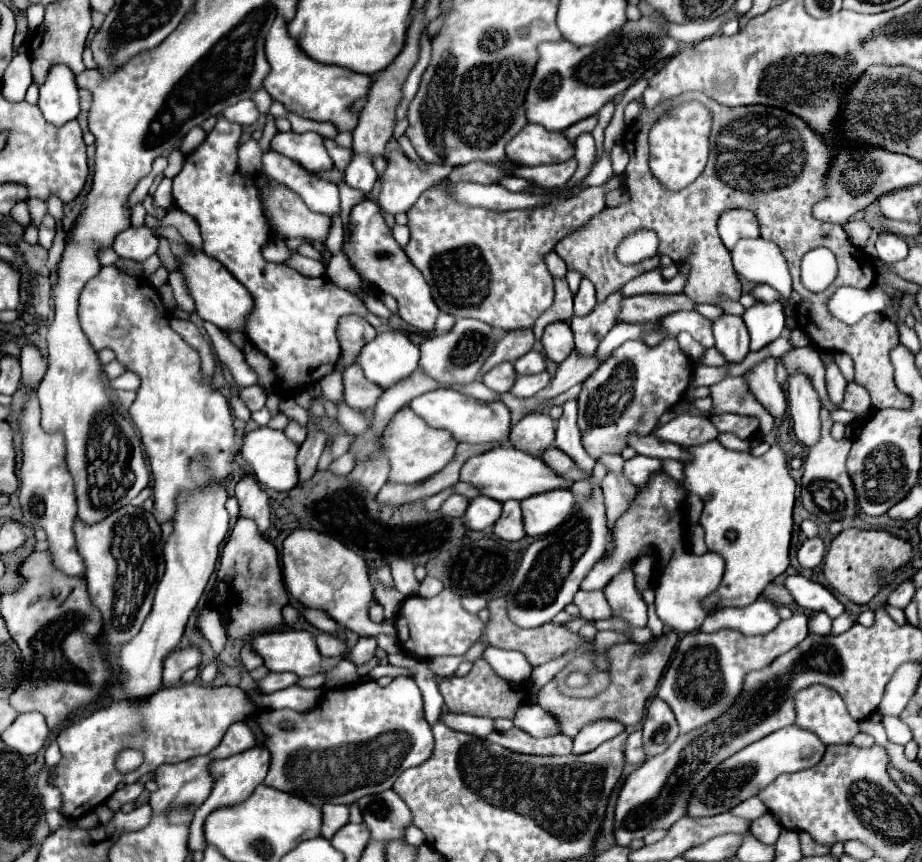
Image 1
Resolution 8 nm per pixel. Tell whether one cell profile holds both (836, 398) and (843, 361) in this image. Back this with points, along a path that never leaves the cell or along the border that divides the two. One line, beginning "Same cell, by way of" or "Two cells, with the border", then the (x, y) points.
Two cells, with the border (834, 362), (836, 362), (836, 365), (838, 365), (840, 371), (842, 372), (842, 375), (844, 375), (846, 381), (849, 384)

